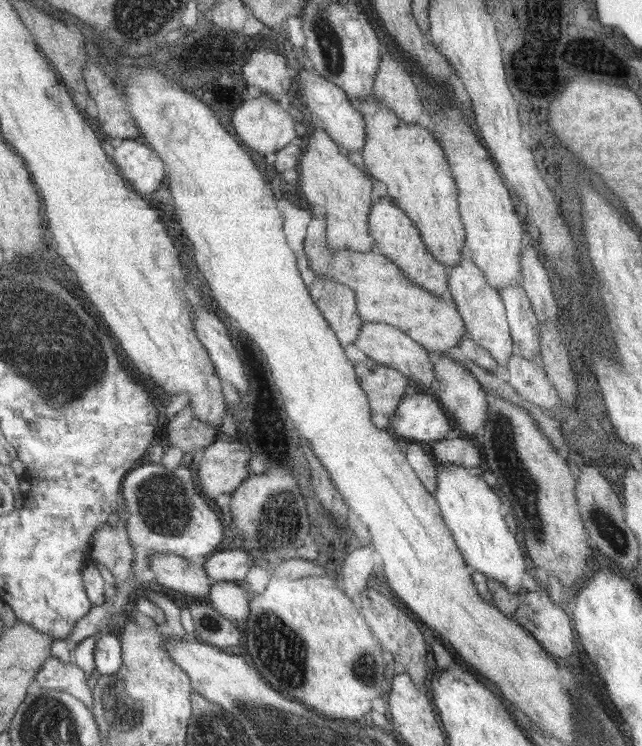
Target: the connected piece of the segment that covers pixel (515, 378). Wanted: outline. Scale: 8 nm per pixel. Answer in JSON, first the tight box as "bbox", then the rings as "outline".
{"bbox":[501,352,561,412],"outline":[[[519,352],[513,354],[511,362],[501,374],[521,392],[523,398],[537,404],[537,408],[543,412],[551,412],[553,406],[561,402],[561,394],[555,382],[549,378],[547,370],[541,364],[523,358]]]}

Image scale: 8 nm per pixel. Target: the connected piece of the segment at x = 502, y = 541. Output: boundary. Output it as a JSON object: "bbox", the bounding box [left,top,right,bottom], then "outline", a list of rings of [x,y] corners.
{"bbox":[407,444,527,594],"outline":[[[409,444],[407,456],[411,466],[419,472],[427,490],[437,496],[439,506],[443,508],[443,516],[447,520],[447,528],[451,528],[451,532],[455,534],[455,540],[459,542],[467,564],[475,572],[489,576],[489,580],[493,578],[503,582],[511,594],[527,594],[527,586],[523,586],[523,578],[527,574],[525,552],[521,550],[517,536],[511,532],[501,512],[501,496],[491,488],[491,484],[475,476],[475,470],[467,470],[465,466],[439,464],[437,460],[429,458],[421,444]]]}

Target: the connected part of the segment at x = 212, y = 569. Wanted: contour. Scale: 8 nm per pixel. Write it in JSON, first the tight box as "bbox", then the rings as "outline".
{"bbox":[203,544,253,584],"outline":[[[233,544],[225,548],[223,552],[211,554],[207,560],[203,560],[203,568],[207,576],[211,576],[213,582],[237,582],[243,584],[249,568],[253,568],[253,556],[247,554],[241,544]]]}

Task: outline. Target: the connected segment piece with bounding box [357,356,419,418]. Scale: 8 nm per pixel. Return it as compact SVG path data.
M369 356L357 362L357 374L371 400L371 412L375 416L383 414L387 418L393 418L401 406L401 400L409 394L413 396L419 392L411 378L407 378L399 370L381 366Z

